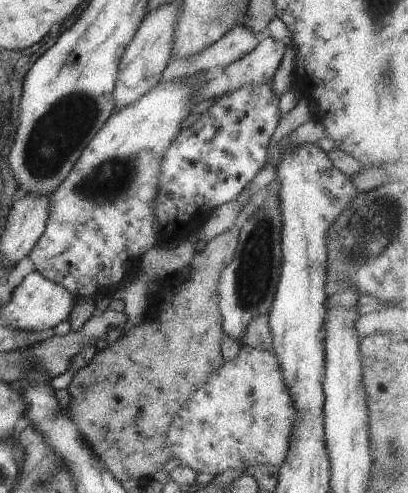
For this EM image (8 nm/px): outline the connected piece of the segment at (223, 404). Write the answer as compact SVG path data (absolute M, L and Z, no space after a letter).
M241 344L240 353L234 360L228 360L218 370L214 370L208 380L200 384L194 394L190 394L190 398L170 424L168 443L174 457L182 462L181 465L190 466L197 473L206 472L218 476L226 470L247 472L250 466L258 464L280 467L286 456L290 436L294 432L296 416L298 410L294 408L294 398L290 396L288 386L284 384L276 353L254 350Z

